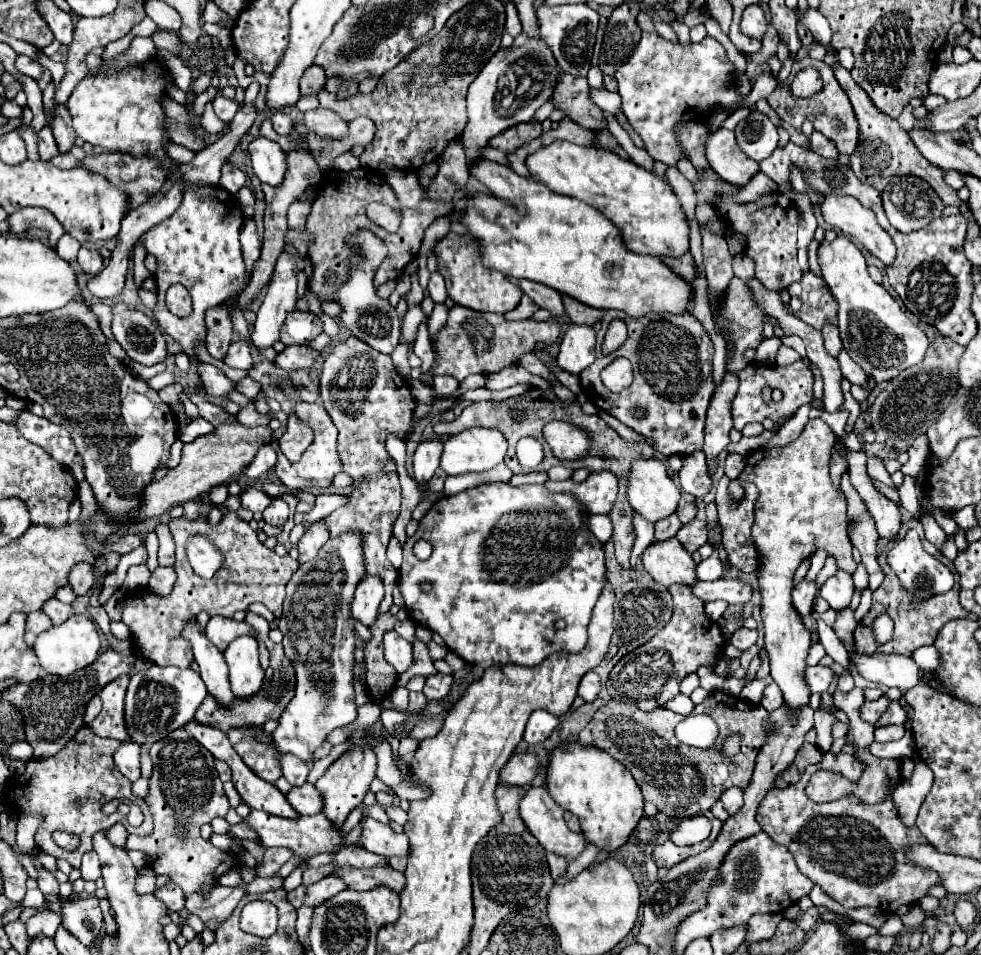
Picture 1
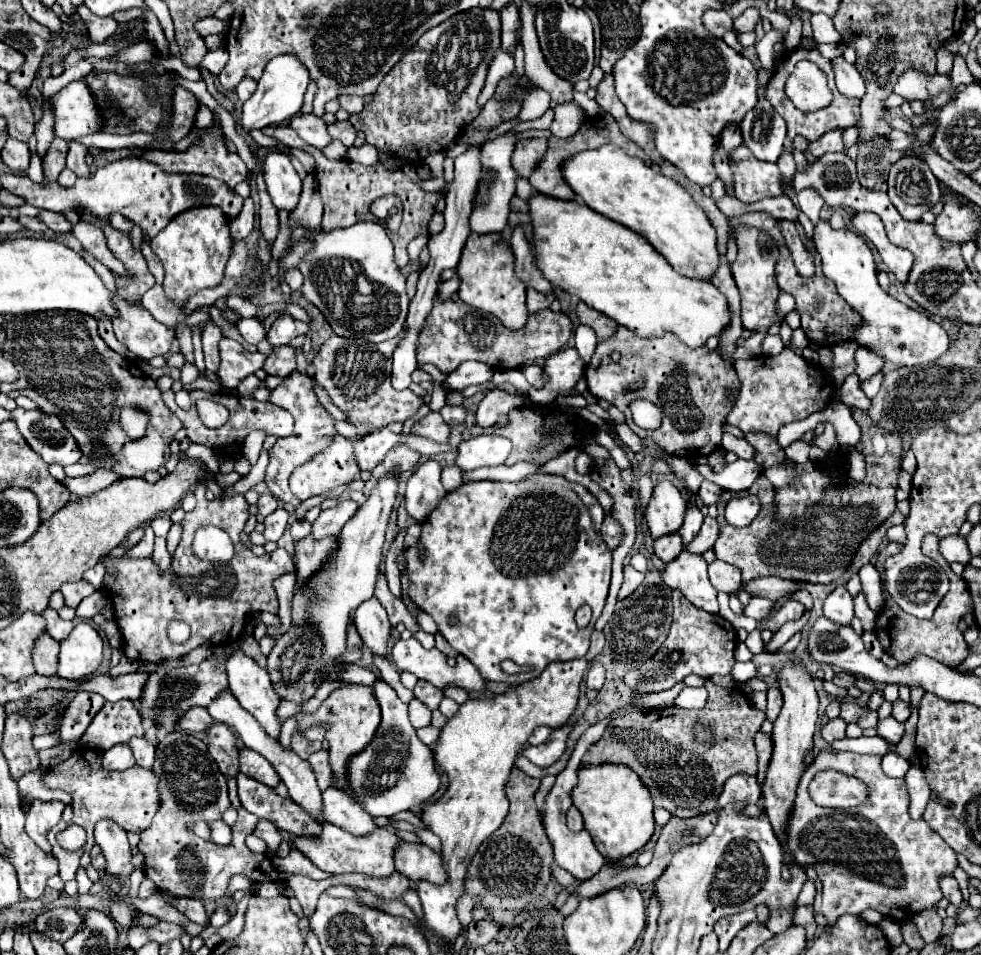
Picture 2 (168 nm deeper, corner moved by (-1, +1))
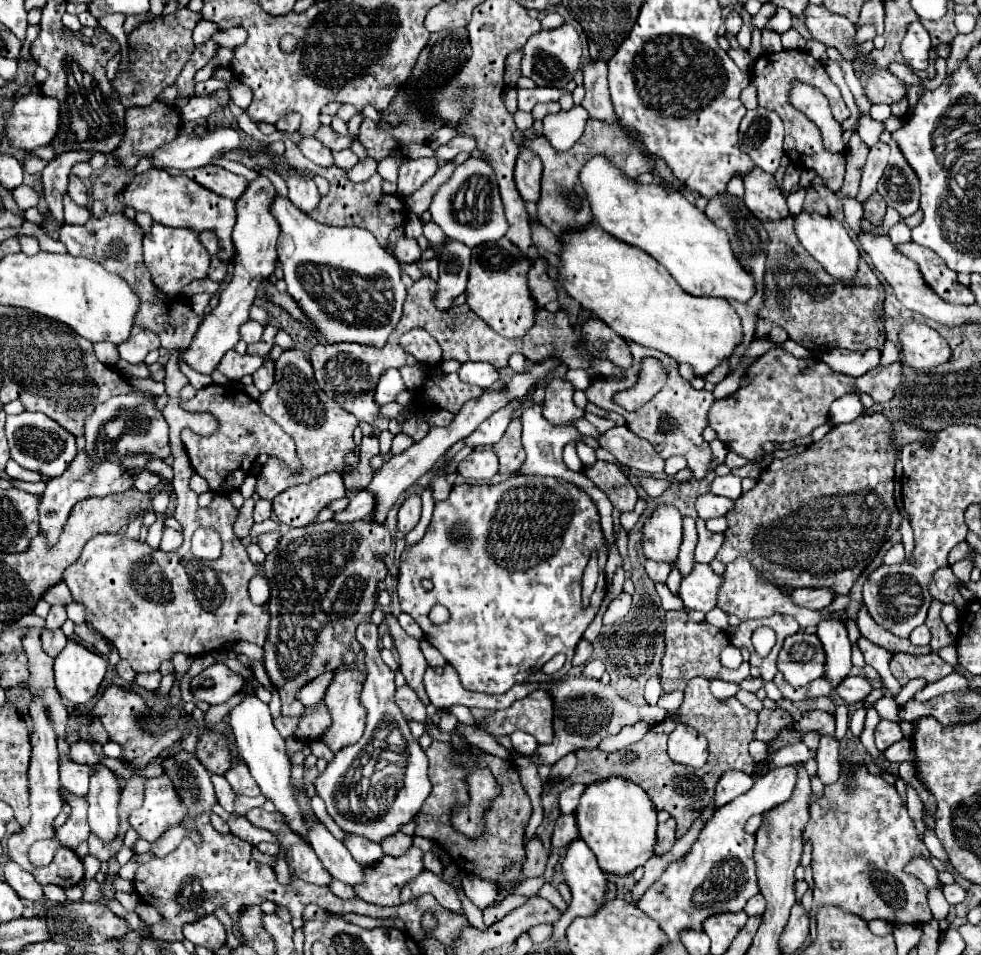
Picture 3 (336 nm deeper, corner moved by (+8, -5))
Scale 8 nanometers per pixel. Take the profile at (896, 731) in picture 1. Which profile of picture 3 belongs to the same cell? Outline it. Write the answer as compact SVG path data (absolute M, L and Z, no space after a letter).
M883 719L877 729L875 729L875 745L879 751L885 751L889 745L897 743L903 739L903 733L901 733L901 727L893 721L887 721Z

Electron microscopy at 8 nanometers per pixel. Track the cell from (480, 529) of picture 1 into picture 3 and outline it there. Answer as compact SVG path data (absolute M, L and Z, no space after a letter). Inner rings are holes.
M513 475L513 477L509 477L507 481L503 481L499 485L465 485L463 483L463 485L453 487L451 495L445 501L435 503L433 519L431 519L431 523L427 527L425 537L417 545L405 547L405 551L401 555L401 563L399 563L397 595L399 595L399 603L401 603L403 613L409 613L419 623L419 627L425 633L425 639L435 649L439 649L439 653L453 665L453 669L459 673L459 679L461 679L465 689L469 689L469 691L483 691L483 693L507 693L517 683L527 683L527 681L531 681L531 683L535 683L535 681L539 681L539 683L541 681L557 681L557 679L561 679L561 677L565 677L569 673L577 641L583 637L585 629L595 619L595 615L597 615L597 611L601 607L601 601L605 597L605 561L607 561L607 543L605 543L603 531L601 531L601 525L599 525L597 505L577 485L559 481L555 477L527 477L527 475ZM593 551L597 551L597 559L599 559L599 581L597 581L595 593L591 595L589 605L583 607L583 603L581 603L581 579L583 579L583 569L587 567ZM423 579L429 579L433 583L431 591L425 591L421 587ZM435 605L443 605L449 611L449 621L447 623L441 623L441 625L431 623L429 611ZM557 653L563 653L567 657L563 669L559 669L553 675L545 675L541 671L541 667L549 659L553 659Z

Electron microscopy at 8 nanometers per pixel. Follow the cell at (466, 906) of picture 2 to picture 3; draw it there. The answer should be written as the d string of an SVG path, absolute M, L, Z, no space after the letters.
M463 875L463 891L479 909L485 909L495 901L499 883L491 879L479 879L475 875Z

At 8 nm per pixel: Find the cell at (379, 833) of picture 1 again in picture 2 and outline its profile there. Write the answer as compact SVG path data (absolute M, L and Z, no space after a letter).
M408 841L400 843L400 847L396 847L396 871L400 871L404 877L408 877L412 881L426 879L432 883L444 883L448 879L440 865L440 855L424 843L408 843Z

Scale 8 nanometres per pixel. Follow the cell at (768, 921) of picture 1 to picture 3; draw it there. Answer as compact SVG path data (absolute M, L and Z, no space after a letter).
M757 893L753 899L747 901L745 911L747 911L747 915L759 915L759 913L763 913L765 911L765 897L761 893Z

